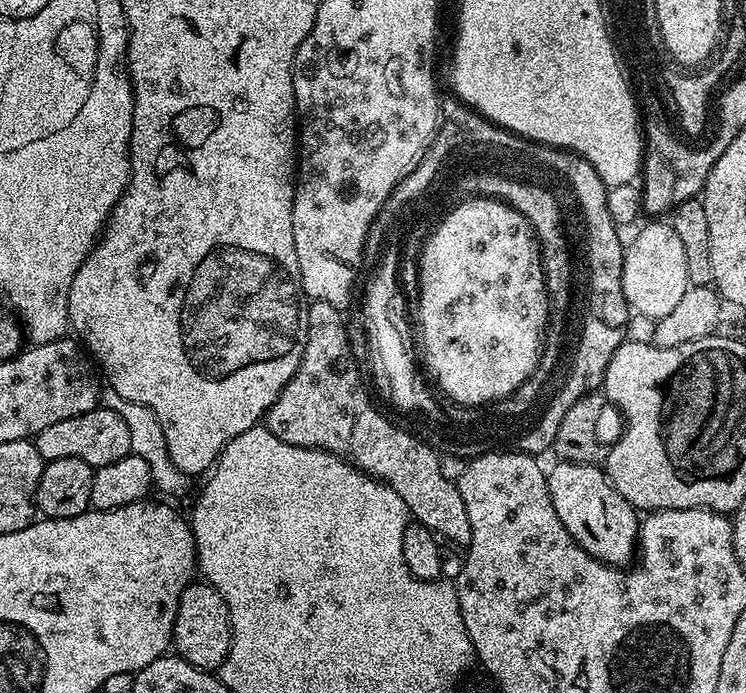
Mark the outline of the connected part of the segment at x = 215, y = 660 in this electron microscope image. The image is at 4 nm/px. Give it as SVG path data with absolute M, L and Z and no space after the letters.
M207 582L196 583L189 583L180 594L180 605L176 611L176 621L172 631L172 644L175 655L190 662L195 668L216 670L224 663L232 645L230 614L218 590L214 590Z

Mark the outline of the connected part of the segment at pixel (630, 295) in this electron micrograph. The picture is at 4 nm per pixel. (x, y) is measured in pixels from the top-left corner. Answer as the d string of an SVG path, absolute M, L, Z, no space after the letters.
M648 222L644 229L627 245L624 254L624 273L622 286L625 298L632 312L646 314L655 320L661 320L670 309L686 294L689 282L686 278L686 253L682 250L682 241L674 234L671 223Z

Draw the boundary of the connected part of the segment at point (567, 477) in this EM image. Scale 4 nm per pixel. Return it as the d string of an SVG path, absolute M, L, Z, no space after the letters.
M561 459L555 463L552 469L547 469L546 475L550 502L554 502L554 511L558 518L562 518L562 526L570 530L574 542L578 542L578 546L595 560L613 566L628 566L636 552L636 539L640 536L637 509L614 490L603 467Z

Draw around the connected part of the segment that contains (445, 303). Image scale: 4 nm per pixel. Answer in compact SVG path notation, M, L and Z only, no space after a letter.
M488 196L462 200L431 229L431 233L424 240L419 253L418 298L420 298L420 340L424 343L422 364L426 372L426 367L428 367L429 374L436 379L437 386L449 396L449 401L453 405L489 406L498 400L506 399L523 383L532 378L533 373L541 367L542 341L545 339L546 329L550 324L550 313L548 314L550 301L548 287L544 281L544 271L540 265L540 246L532 231L531 222L503 200L492 199Z

